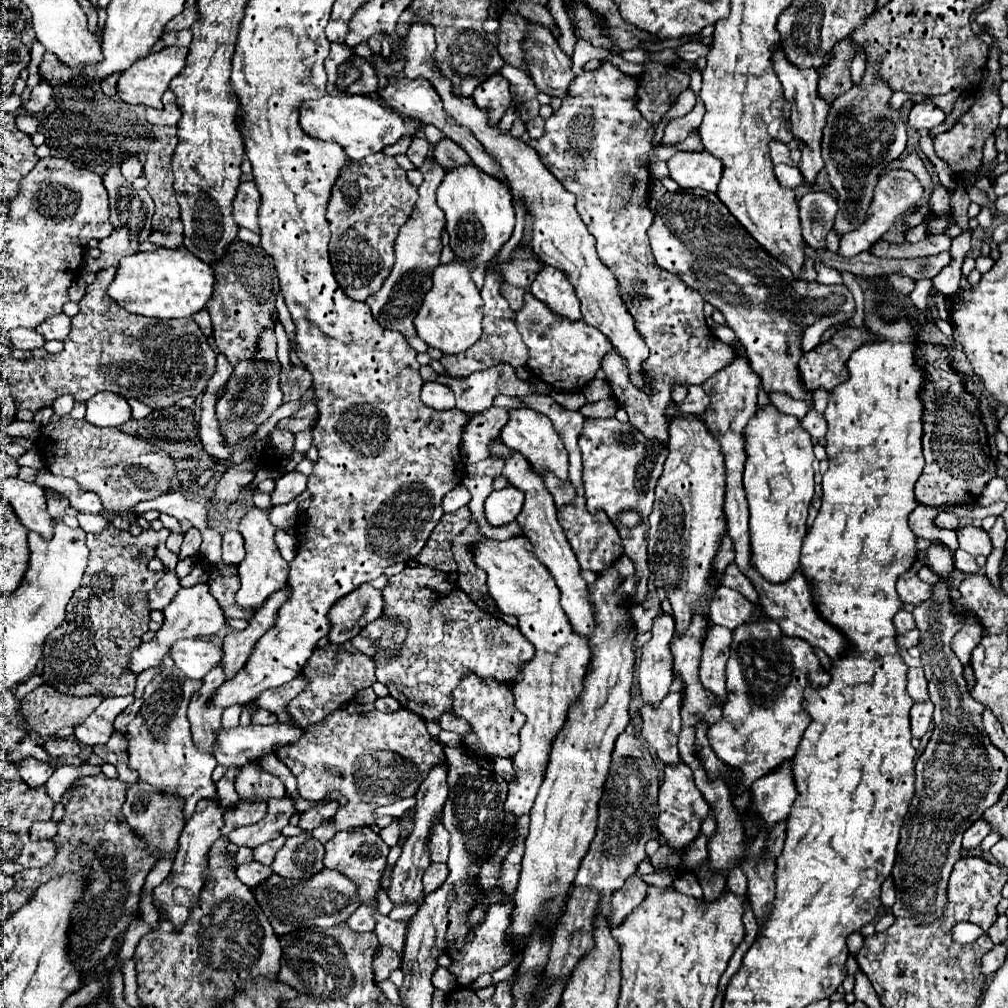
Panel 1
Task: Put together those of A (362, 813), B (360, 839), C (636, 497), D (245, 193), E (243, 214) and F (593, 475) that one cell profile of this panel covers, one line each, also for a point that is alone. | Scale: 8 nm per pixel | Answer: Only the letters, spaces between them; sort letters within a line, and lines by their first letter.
A
B
C F
D E

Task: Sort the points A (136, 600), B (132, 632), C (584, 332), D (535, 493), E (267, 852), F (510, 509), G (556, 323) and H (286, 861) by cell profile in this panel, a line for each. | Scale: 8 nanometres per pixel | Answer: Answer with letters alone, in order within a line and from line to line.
A B
C G
D
E
F
H

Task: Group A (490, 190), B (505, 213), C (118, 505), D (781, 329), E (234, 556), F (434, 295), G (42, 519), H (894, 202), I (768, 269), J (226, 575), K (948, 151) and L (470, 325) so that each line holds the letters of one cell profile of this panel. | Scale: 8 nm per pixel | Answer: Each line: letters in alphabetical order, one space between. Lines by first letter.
A B
C
D I
E
F L
G
H
J
K

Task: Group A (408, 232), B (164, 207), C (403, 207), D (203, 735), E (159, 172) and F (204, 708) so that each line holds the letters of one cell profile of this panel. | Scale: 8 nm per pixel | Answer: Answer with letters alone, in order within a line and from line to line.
A
B E
C
D F

